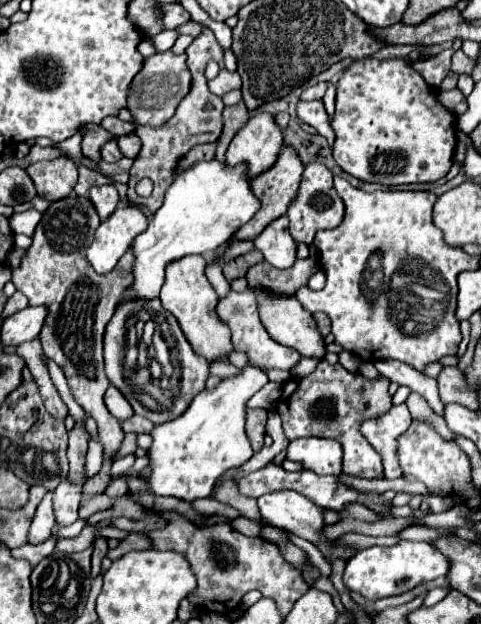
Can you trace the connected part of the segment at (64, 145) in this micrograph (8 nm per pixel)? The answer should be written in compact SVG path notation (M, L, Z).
M77 132L71 138L55 144L54 147L63 150L67 157L74 161L87 160L81 152L82 134Z

